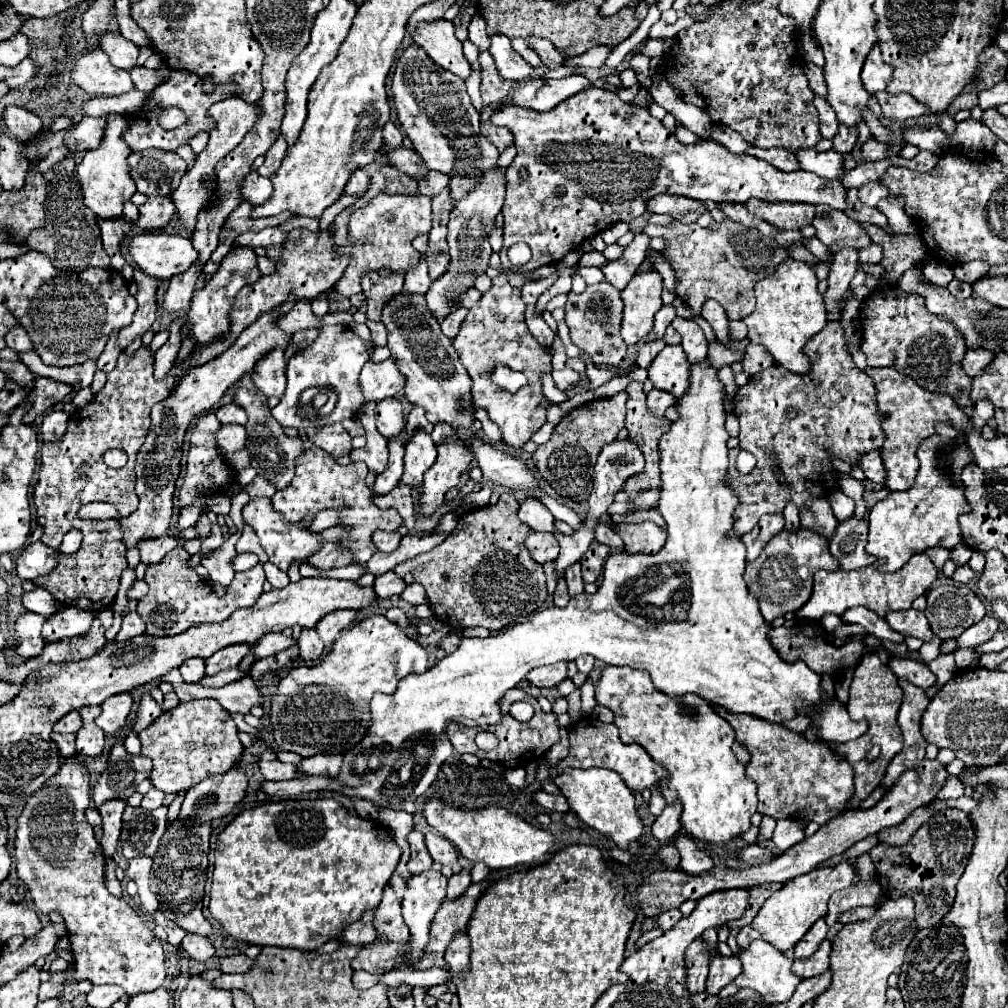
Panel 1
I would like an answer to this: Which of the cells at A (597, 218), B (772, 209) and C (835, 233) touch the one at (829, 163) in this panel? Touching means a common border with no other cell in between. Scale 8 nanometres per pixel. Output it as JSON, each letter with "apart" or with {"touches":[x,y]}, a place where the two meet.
{"A":{"touches":[819,175]},"B":"apart","C":"apart"}

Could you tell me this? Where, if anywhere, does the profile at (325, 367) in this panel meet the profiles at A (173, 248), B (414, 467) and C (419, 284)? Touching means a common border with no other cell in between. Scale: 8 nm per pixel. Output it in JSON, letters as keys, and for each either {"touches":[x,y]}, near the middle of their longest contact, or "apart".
{"A":"apart","B":"apart","C":"apart"}

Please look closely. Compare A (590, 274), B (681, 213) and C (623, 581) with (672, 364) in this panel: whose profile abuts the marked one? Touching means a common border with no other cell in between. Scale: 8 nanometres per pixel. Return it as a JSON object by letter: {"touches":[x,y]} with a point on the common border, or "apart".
{"A":"apart","B":"apart","C":{"touches":[688,385]}}

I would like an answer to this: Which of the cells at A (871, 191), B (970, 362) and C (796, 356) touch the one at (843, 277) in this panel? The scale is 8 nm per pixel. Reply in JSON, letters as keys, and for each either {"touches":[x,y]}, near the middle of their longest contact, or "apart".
{"A":"apart","B":"apart","C":{"touches":[825,308]}}

